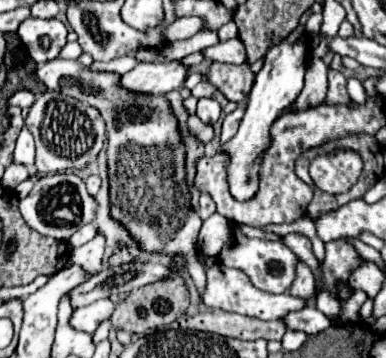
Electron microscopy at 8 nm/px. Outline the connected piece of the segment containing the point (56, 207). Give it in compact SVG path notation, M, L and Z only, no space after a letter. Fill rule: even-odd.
M58 172L38 178L32 192L20 200L20 212L26 224L44 236L52 236L62 242L66 242L84 224L90 224L96 216L96 208L96 198L88 194L84 180L72 172ZM74 212L78 212L78 216L74 216Z

